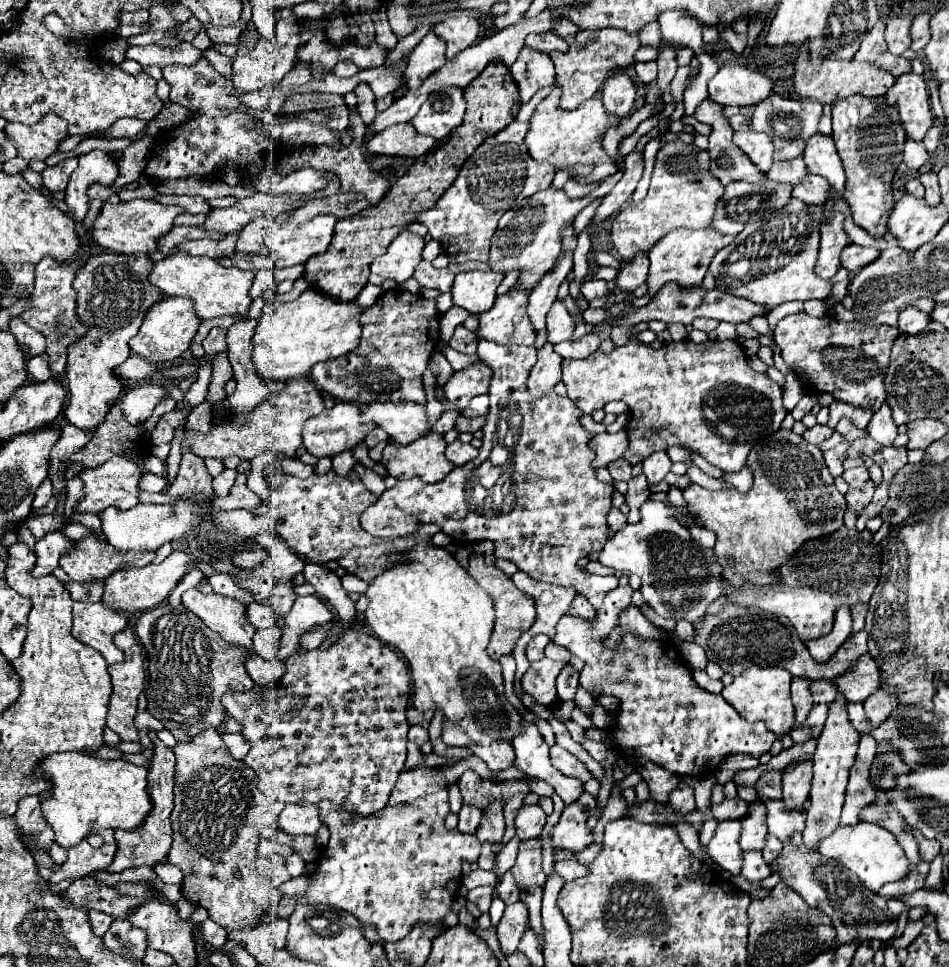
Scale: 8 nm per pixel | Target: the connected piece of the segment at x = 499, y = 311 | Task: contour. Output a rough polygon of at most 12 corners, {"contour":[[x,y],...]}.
{"contour":[[526,292],[496,298],[478,316],[478,338],[534,344]]}

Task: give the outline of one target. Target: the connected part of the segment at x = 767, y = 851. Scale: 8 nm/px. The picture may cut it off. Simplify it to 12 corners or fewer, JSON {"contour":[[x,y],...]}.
{"contour":[[768,836],[762,850],[768,864],[776,862],[784,844],[776,836]]}

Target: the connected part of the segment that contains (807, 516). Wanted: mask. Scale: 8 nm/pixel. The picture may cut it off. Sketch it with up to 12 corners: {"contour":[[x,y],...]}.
{"contour":[[790,430],[748,456],[750,494],[692,484],[740,588],[776,584],[844,526],[822,450]]}

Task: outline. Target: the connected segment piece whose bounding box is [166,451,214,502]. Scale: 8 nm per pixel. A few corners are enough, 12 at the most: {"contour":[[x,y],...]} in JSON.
{"contour":[[188,451],[168,494],[214,498],[204,460]]}

